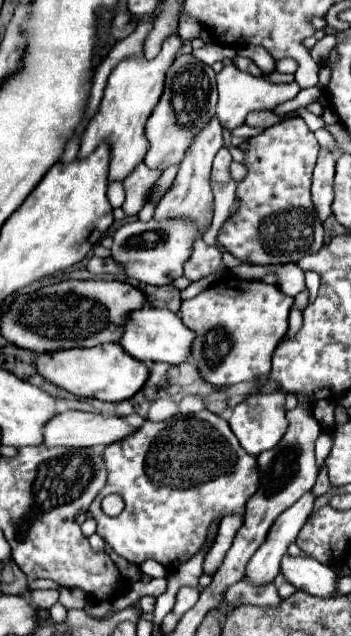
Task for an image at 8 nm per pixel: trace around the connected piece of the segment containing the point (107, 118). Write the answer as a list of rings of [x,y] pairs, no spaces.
[[[176,34],[168,36],[162,42],[162,50],[154,60],[146,60],[144,52],[132,54],[124,58],[110,74],[102,104],[90,124],[86,126],[82,134],[82,144],[80,144],[80,158],[90,156],[100,142],[112,142],[112,162],[110,162],[110,182],[114,180],[124,180],[136,164],[140,164],[148,152],[148,138],[144,132],[144,126],[148,122],[148,116],[156,108],[162,92],[164,92],[164,80],[166,72],[172,66],[174,58],[182,50],[184,40]]]

